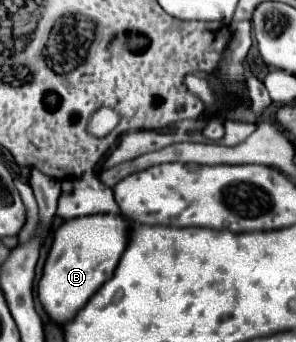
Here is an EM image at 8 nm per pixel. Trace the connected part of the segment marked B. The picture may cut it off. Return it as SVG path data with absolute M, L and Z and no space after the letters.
M122 215L76 217L76 219L70 219L70 221L64 221L54 231L52 249L48 253L42 277L38 281L38 299L44 307L44 311L48 313L48 317L56 325L66 325L68 321L72 321L72 317L86 305L86 301L96 293L96 289L112 277L112 273L114 273L114 269L120 261L120 255L126 249L126 241L128 241L128 221Z

